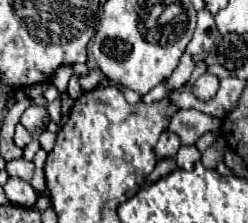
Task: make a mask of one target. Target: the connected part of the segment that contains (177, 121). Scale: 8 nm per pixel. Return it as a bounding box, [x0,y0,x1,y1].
[168,110,220,146]

